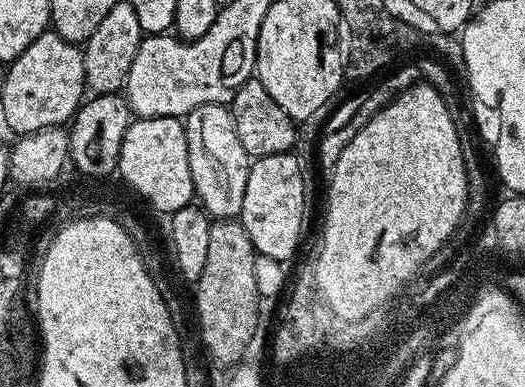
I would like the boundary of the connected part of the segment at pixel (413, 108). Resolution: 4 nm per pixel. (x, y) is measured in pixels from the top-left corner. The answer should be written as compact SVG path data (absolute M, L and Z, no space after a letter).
M415 82L399 92L390 103L378 111L368 123L362 127L360 134L344 146L344 154L336 162L336 166L329 173L330 193L326 196L326 225L322 228L322 249L318 252L318 261L313 261L312 267L317 284L317 295L325 301L327 307L333 309L337 318L349 321L361 312L369 311L375 303L385 300L390 292L394 291L395 285L406 273L410 272L418 261L422 260L428 252L435 252L447 247L450 235L458 228L458 223L463 222L466 215L466 199L469 194L468 178L465 174L464 154L461 150L461 140L457 136L454 125L455 113L445 105L445 100L435 88L425 82Z

